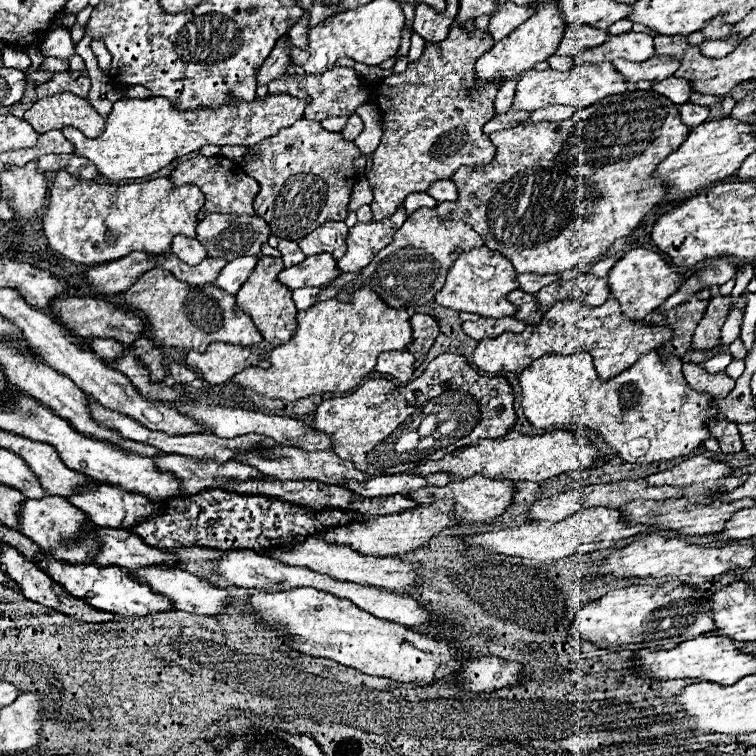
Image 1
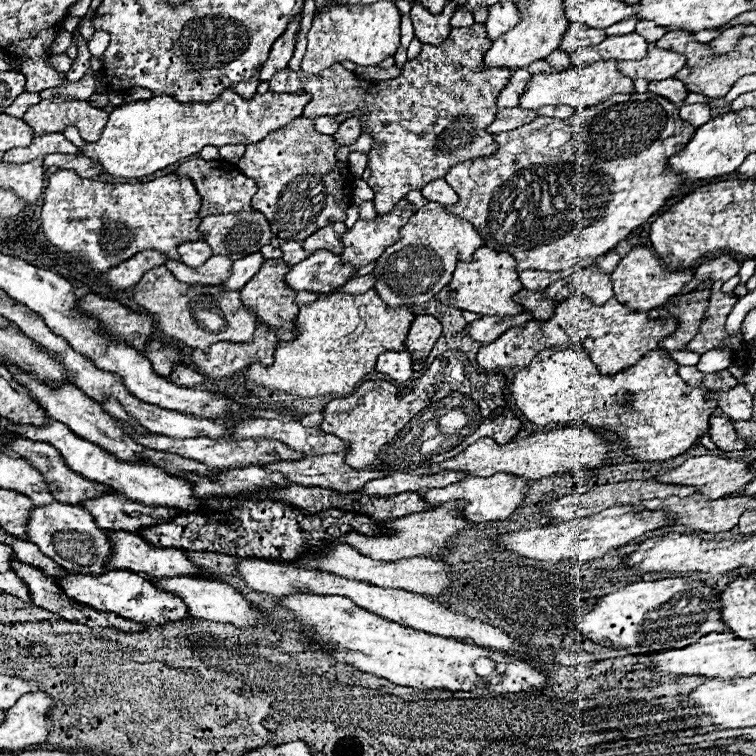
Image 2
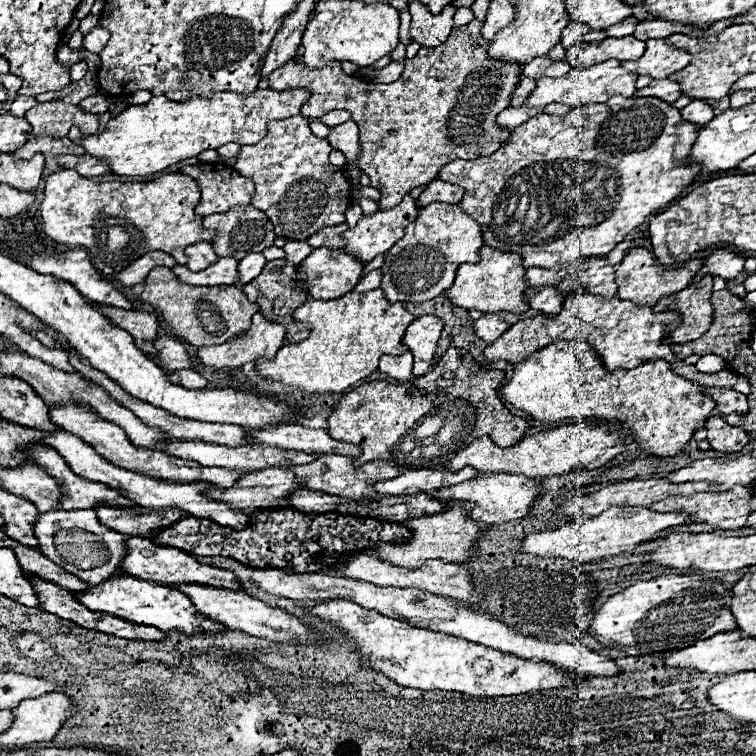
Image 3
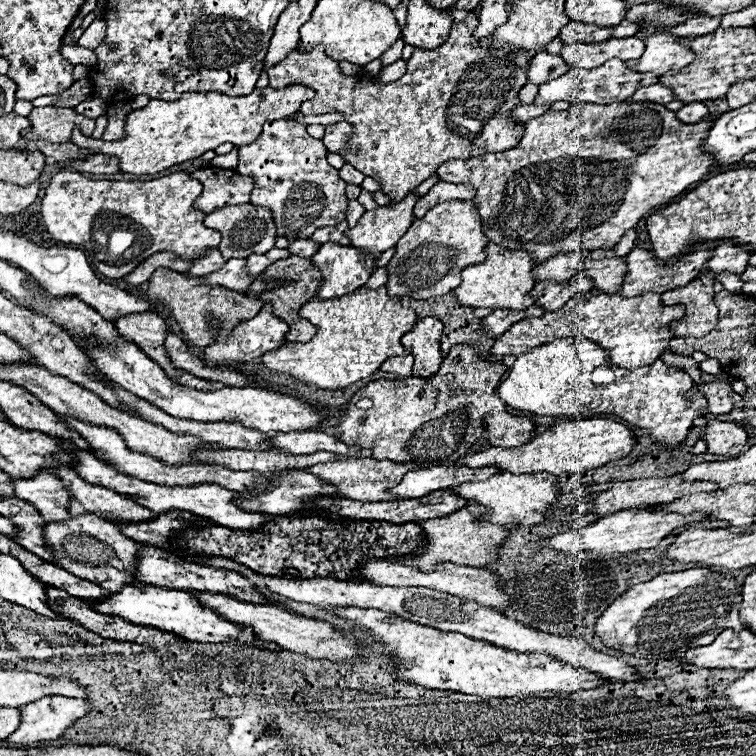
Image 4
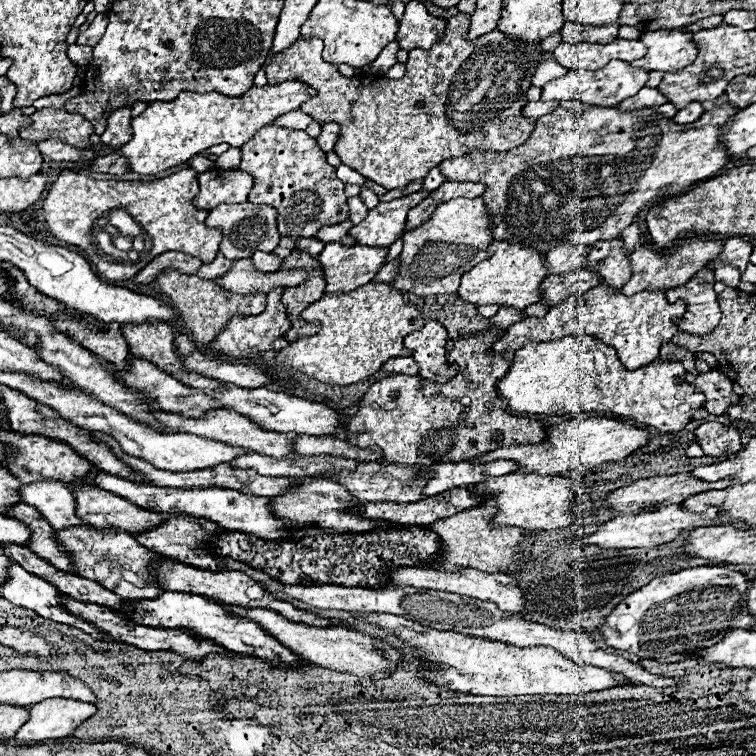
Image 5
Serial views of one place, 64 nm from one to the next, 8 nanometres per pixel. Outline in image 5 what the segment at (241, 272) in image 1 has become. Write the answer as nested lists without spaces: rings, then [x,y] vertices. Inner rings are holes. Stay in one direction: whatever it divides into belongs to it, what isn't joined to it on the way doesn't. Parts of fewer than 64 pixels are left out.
[[[254,252],[252,262],[260,272],[276,272],[282,266],[282,258],[272,252]]]

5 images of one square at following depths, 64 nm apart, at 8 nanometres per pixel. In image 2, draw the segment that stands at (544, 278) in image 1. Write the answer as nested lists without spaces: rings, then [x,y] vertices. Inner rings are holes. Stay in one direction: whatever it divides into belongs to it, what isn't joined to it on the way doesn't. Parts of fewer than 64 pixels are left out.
[[[524,270],[520,272],[520,282],[524,284],[526,290],[538,292],[548,288],[552,282],[564,278],[568,272],[544,272],[544,270]]]

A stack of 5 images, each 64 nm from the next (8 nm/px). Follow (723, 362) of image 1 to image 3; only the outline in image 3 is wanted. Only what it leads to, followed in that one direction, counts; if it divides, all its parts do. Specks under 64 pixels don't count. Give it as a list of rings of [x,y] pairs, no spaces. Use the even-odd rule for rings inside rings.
[[[702,356],[698,362],[696,362],[696,368],[700,372],[710,372],[710,374],[716,374],[716,372],[722,372],[724,370],[724,364],[722,364],[722,358],[720,356]]]

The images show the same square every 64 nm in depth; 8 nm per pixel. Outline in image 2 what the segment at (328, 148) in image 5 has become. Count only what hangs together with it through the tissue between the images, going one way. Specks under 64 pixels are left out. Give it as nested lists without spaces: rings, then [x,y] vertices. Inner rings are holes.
[[[358,118],[344,120],[332,136],[334,136],[336,144],[340,144],[340,146],[352,146],[358,140],[358,136],[360,136],[360,122],[358,122]],[[350,152],[348,162],[350,162],[350,172],[356,176],[360,176],[366,168],[366,156],[362,152]]]

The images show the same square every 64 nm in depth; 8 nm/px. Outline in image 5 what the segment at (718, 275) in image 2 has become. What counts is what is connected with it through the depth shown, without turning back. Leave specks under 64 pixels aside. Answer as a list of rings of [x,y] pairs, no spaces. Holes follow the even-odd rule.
[[[730,238],[724,244],[724,252],[722,256],[718,256],[718,260],[714,264],[710,264],[708,268],[716,268],[718,264],[734,264],[740,272],[744,272],[748,258],[752,252],[752,244],[744,238]]]

